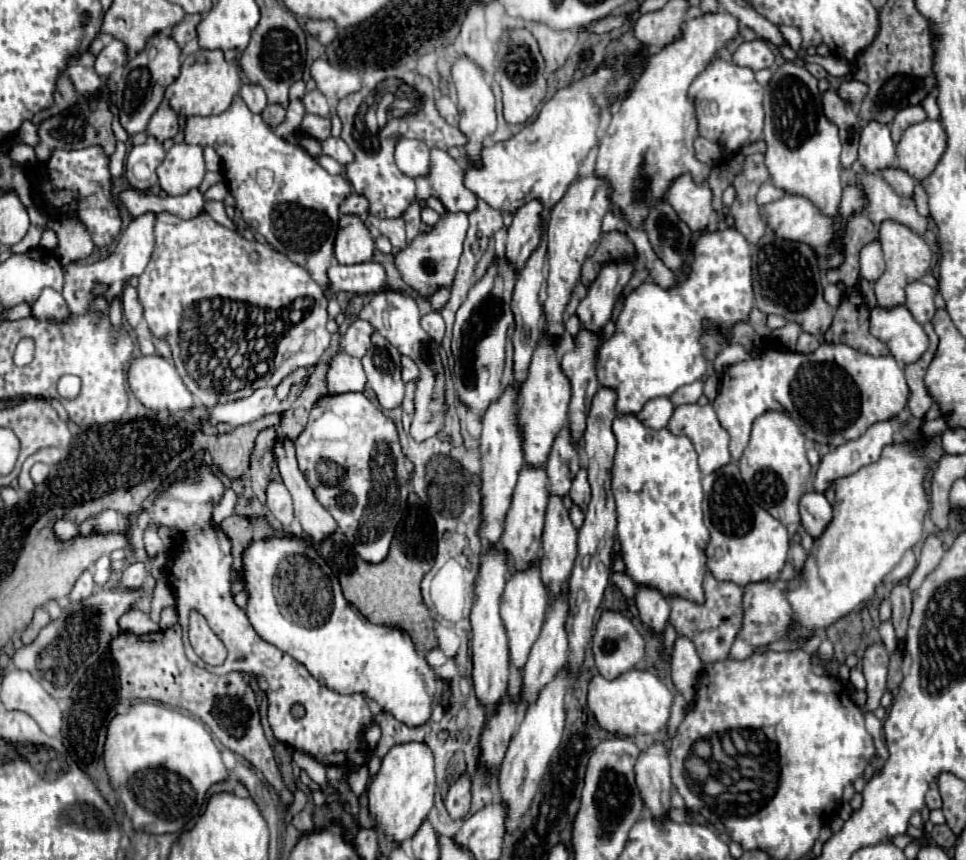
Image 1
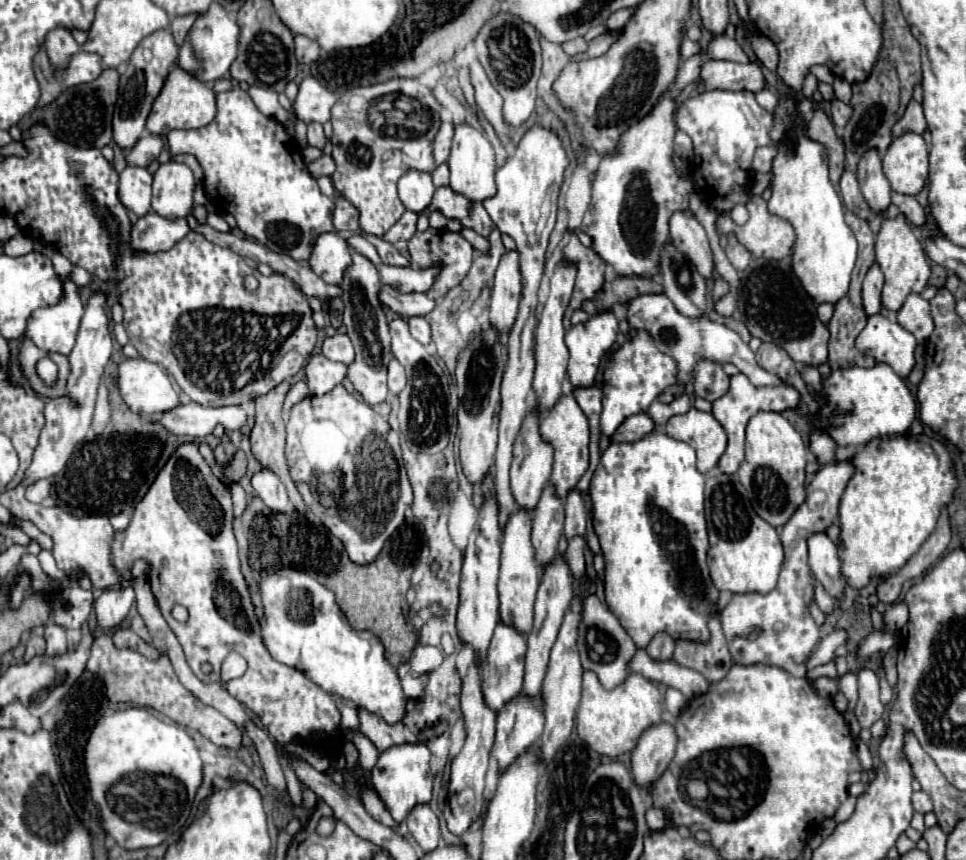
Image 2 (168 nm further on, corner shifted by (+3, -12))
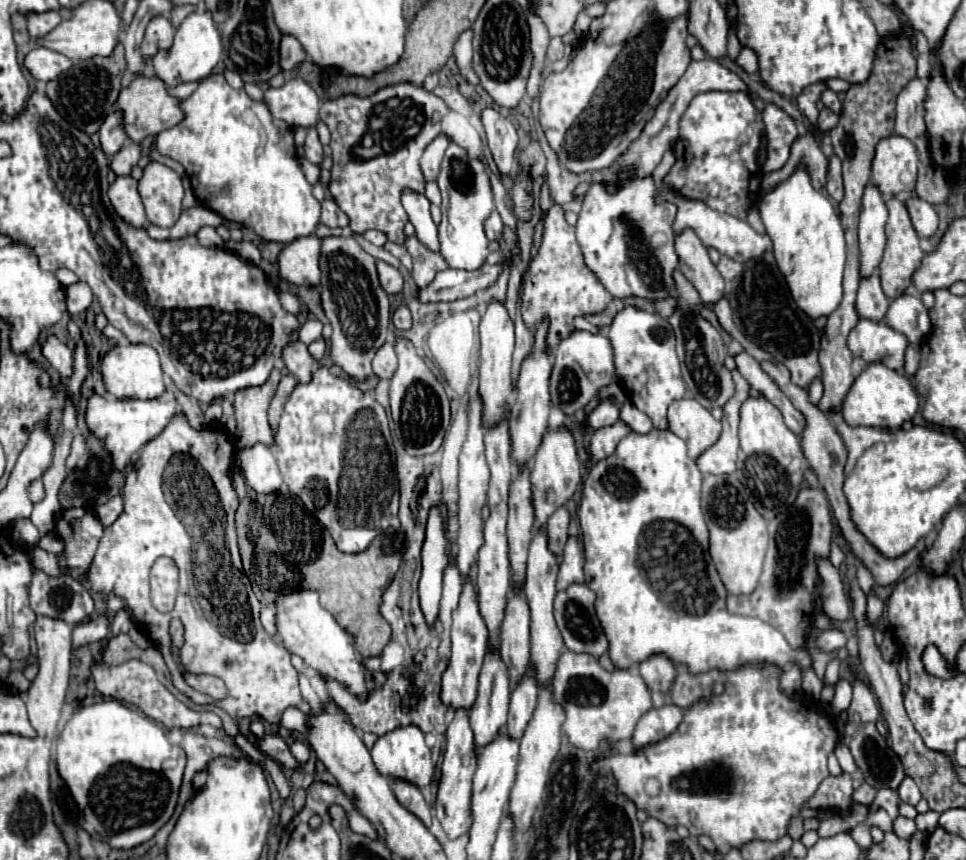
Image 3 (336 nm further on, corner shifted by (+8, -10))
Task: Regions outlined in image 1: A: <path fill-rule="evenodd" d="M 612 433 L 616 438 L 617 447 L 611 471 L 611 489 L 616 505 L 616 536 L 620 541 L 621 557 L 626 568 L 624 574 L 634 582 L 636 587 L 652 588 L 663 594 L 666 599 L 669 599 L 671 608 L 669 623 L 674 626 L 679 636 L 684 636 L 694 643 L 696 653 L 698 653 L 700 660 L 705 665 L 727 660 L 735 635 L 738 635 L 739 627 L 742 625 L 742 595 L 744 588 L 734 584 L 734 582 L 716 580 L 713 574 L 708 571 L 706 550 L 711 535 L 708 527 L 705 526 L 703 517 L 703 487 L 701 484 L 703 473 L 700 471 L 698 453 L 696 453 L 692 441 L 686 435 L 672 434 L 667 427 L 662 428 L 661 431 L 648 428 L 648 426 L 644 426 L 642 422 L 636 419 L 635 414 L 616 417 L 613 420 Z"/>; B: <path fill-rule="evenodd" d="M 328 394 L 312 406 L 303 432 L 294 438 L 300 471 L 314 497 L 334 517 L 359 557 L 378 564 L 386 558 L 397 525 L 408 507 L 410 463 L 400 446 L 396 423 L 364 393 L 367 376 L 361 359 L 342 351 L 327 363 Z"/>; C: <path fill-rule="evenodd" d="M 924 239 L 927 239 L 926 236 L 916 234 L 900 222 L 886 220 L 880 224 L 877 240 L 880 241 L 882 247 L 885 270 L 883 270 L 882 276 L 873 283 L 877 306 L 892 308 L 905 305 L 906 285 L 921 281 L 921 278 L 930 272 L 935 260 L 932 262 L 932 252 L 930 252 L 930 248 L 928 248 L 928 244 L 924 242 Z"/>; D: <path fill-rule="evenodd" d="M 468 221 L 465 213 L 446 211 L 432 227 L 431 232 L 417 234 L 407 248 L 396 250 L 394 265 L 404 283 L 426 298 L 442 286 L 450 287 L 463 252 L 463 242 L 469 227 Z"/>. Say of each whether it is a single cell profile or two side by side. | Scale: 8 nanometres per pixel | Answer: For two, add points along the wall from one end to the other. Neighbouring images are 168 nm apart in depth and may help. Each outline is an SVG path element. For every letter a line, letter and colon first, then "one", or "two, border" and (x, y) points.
A: two, border (707, 570), (702, 580), (704, 600), (701, 603), (678, 595), (669, 599)
B: two, border (363, 392), (344, 391), (342, 393), (328, 393)
C: one
D: one

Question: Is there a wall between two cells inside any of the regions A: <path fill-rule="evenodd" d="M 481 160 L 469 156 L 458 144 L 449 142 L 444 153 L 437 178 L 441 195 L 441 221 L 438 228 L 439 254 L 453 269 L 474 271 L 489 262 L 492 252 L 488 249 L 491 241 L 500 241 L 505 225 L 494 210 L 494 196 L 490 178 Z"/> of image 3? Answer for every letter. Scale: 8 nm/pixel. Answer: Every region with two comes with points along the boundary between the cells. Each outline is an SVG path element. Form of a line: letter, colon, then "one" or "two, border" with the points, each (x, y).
A: two, border (494, 210), (487, 217), (483, 225), (485, 235), (490, 241)

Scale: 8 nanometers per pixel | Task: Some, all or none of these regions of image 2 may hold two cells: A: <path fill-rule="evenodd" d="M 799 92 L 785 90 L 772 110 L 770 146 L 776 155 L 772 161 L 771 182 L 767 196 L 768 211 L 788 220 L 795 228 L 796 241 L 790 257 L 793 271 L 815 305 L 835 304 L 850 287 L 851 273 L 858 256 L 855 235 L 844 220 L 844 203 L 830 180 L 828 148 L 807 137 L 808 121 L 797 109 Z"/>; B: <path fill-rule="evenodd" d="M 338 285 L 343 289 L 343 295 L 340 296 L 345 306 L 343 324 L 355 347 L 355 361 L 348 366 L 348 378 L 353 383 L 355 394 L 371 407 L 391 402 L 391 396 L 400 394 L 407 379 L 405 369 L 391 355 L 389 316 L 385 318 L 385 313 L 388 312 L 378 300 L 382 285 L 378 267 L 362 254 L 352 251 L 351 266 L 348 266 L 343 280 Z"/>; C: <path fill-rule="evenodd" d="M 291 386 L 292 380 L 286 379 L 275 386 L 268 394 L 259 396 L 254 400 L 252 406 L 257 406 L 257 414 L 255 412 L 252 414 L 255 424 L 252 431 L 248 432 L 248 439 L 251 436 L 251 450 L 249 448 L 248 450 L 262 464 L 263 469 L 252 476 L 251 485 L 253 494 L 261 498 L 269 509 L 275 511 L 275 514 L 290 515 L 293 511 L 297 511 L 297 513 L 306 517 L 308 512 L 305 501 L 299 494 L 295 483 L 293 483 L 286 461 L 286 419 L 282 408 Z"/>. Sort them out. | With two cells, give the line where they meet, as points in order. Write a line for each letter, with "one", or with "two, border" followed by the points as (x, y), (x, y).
A: one
B: two, border (392, 357), (387, 366), (387, 387), (391, 395)
C: two, border (263, 468), (272, 471), (284, 486), (294, 510)

